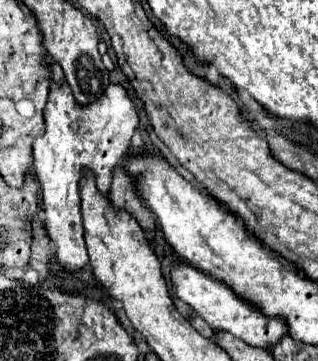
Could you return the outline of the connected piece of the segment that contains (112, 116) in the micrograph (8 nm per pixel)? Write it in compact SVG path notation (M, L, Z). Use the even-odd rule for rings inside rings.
M52 81L44 121L46 133L34 143L34 171L44 199L44 231L54 243L58 263L68 271L80 271L88 263L80 213L82 173L94 173L98 191L102 195L110 193L112 171L130 149L130 139L138 129L138 113L122 85L110 85L96 103L78 107L70 87Z

